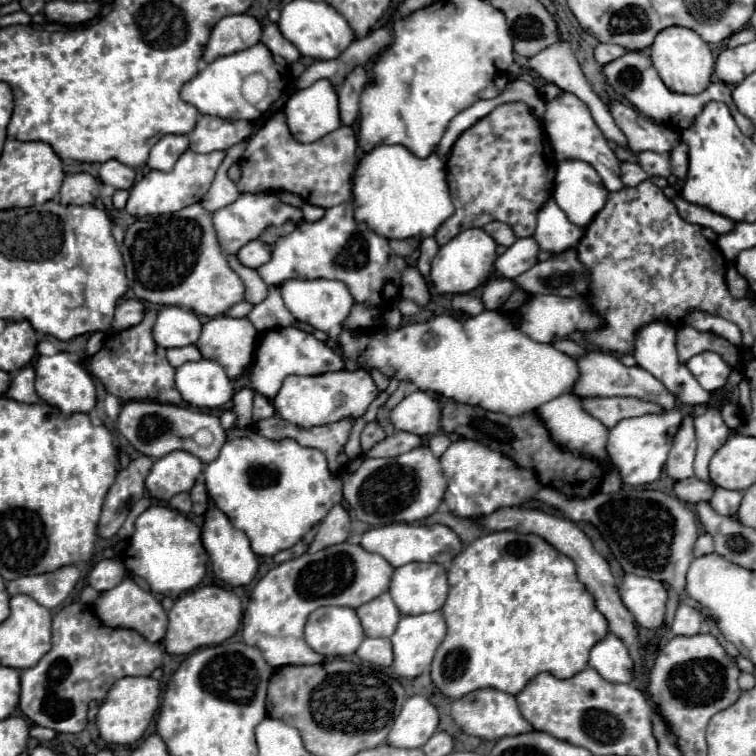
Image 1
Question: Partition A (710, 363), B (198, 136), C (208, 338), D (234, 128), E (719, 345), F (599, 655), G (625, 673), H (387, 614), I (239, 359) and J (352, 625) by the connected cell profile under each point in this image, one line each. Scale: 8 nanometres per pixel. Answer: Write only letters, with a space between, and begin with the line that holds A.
A
B D
C I
E
F G
H
J

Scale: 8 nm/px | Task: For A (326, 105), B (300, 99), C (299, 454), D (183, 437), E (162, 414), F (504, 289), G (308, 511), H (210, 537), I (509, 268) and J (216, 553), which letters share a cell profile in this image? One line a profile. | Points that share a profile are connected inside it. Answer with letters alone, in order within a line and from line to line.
A B
C G
D E
F
H J
I

